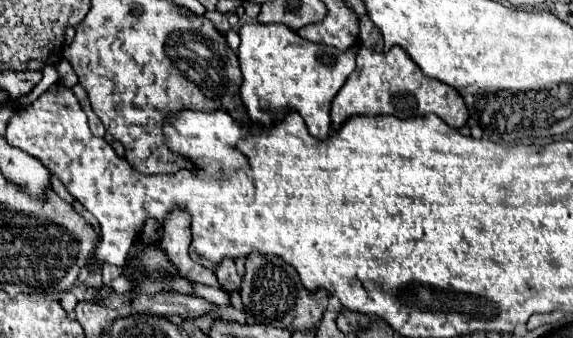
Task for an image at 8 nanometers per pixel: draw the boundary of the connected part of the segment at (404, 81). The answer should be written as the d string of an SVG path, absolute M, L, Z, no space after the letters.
M393 46L389 52L375 52L369 48L357 50L357 68L347 78L345 86L337 92L331 106L331 134L349 120L349 116L395 116L395 118L417 118L437 114L451 128L461 128L469 120L465 100L457 90L439 80L427 78L421 68L409 58L409 54Z

